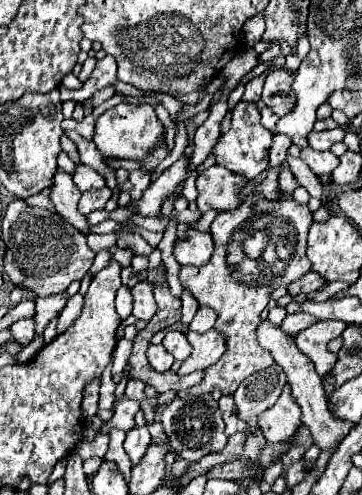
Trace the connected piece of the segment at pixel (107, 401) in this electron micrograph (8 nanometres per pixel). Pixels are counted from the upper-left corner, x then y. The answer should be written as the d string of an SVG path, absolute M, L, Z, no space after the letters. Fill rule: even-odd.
M111 360L109 365L104 369L101 375L101 385L99 390L98 408L110 410L113 407L116 389L116 384L112 380L111 369L113 361Z

